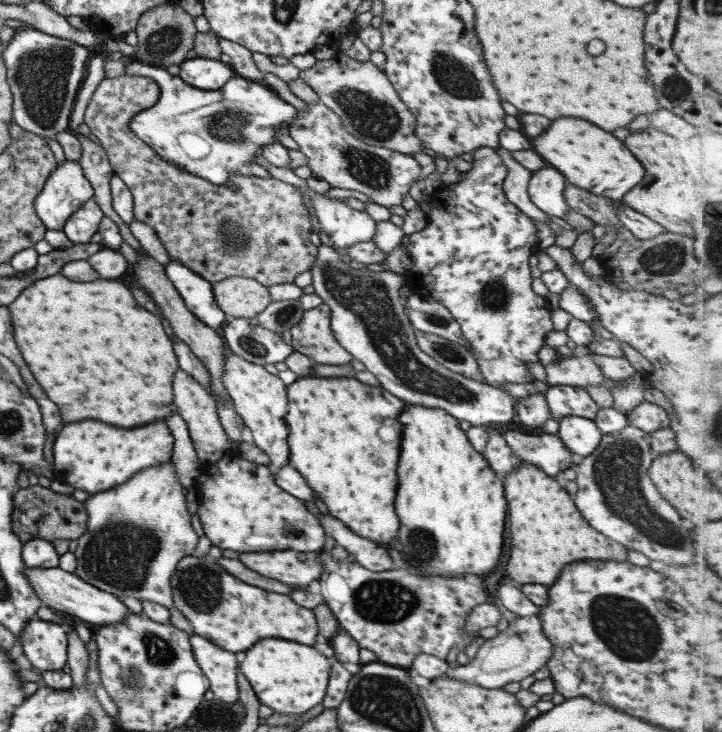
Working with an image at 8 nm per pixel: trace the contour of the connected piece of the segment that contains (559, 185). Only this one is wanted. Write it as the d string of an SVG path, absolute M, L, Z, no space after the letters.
M545 166L531 173L526 192L530 202L543 213L563 218L563 215L569 211L563 201L563 188L565 188L563 176L555 168Z

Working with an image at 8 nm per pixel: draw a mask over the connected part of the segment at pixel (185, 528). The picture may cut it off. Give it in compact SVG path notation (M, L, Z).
M173 462L149 467L127 482L88 496L83 502L86 512L85 533L77 539L74 551L76 567L72 572L81 580L115 596L129 596L138 600L156 602L166 609L172 606L169 579L177 561L195 551L197 535L193 532L190 515L185 509L185 490L177 480Z

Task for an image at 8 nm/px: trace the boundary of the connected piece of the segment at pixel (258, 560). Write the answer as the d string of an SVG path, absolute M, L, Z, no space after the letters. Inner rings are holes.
M293 550L239 554L239 562L265 578L273 578L283 584L303 588L311 580L317 580L322 571L318 553L297 554Z

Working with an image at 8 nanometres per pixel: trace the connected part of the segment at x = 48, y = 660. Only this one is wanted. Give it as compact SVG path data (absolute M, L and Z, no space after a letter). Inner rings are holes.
M37 617L25 623L19 634L25 658L37 672L59 670L66 663L66 629Z

